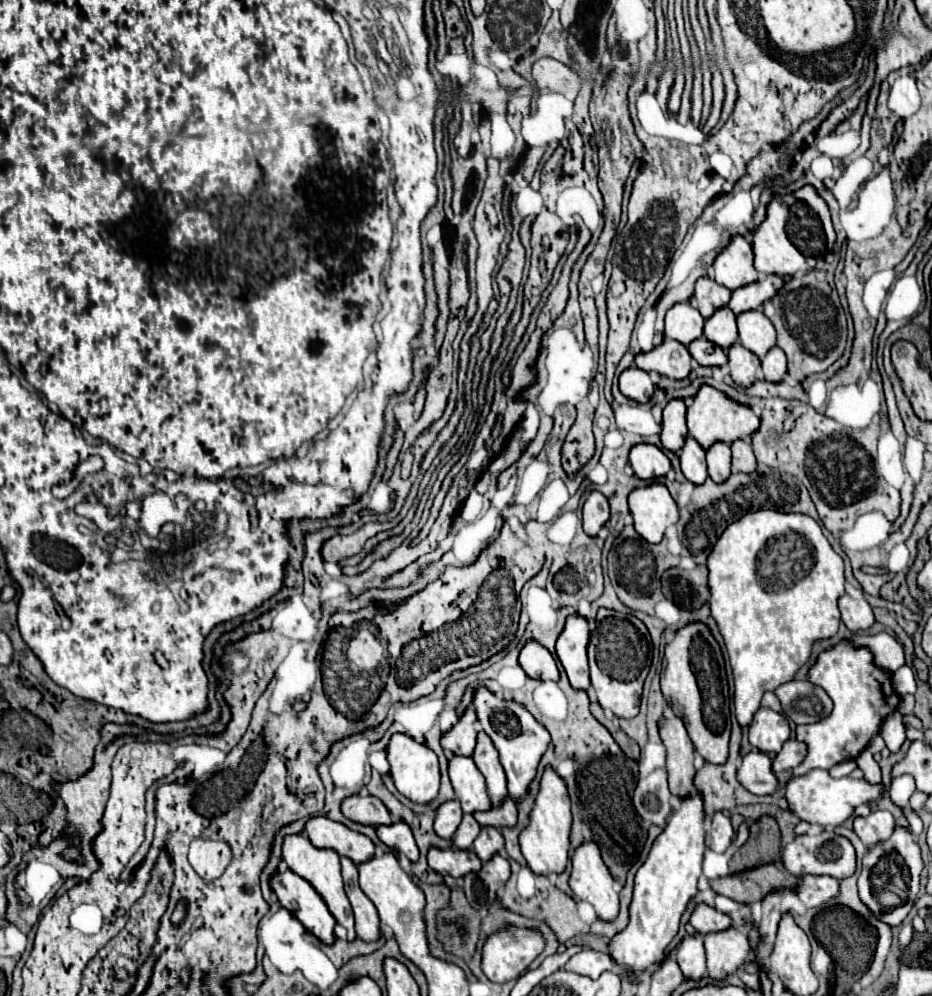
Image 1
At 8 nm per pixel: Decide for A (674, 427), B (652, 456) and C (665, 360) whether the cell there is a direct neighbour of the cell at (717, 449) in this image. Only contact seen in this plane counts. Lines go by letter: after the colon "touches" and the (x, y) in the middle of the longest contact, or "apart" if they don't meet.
A: apart
B: apart
C: apart

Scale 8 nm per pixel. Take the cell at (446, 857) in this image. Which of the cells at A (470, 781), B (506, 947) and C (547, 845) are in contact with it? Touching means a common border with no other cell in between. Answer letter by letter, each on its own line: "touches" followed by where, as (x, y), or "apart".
A: apart
B: apart
C: apart

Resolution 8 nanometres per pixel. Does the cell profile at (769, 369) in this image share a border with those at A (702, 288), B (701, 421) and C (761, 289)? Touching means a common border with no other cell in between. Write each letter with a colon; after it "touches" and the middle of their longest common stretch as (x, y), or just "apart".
A: apart
B: apart
C: apart

